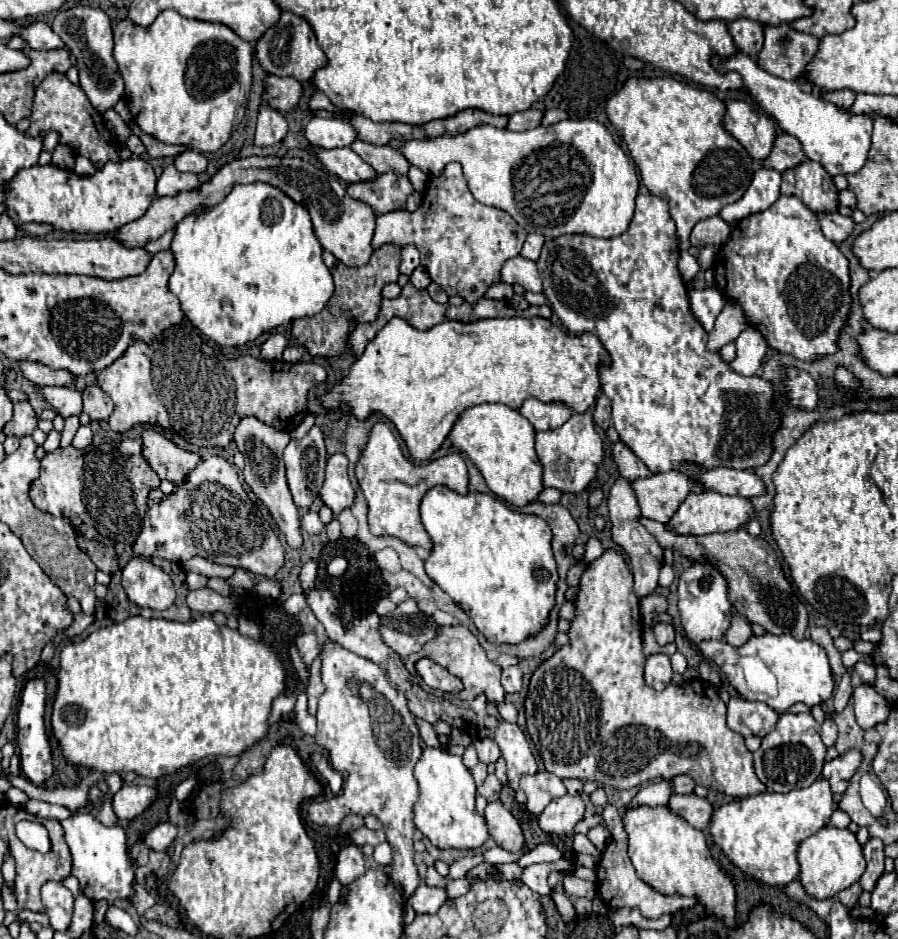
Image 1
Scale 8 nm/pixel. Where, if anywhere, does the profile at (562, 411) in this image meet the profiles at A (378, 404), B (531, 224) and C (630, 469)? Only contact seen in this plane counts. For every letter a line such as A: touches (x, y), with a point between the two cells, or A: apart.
A: touches (546, 402)
B: apart
C: apart

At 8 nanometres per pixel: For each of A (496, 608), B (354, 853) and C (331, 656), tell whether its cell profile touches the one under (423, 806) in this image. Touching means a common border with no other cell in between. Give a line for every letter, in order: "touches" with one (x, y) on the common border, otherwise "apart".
A: apart
B: apart
C: touches (418, 787)

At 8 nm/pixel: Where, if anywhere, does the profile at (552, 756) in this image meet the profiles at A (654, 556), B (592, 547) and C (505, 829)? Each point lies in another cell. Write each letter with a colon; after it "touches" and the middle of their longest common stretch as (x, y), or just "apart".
A: touches (632, 576)
B: touches (596, 558)
C: apart

